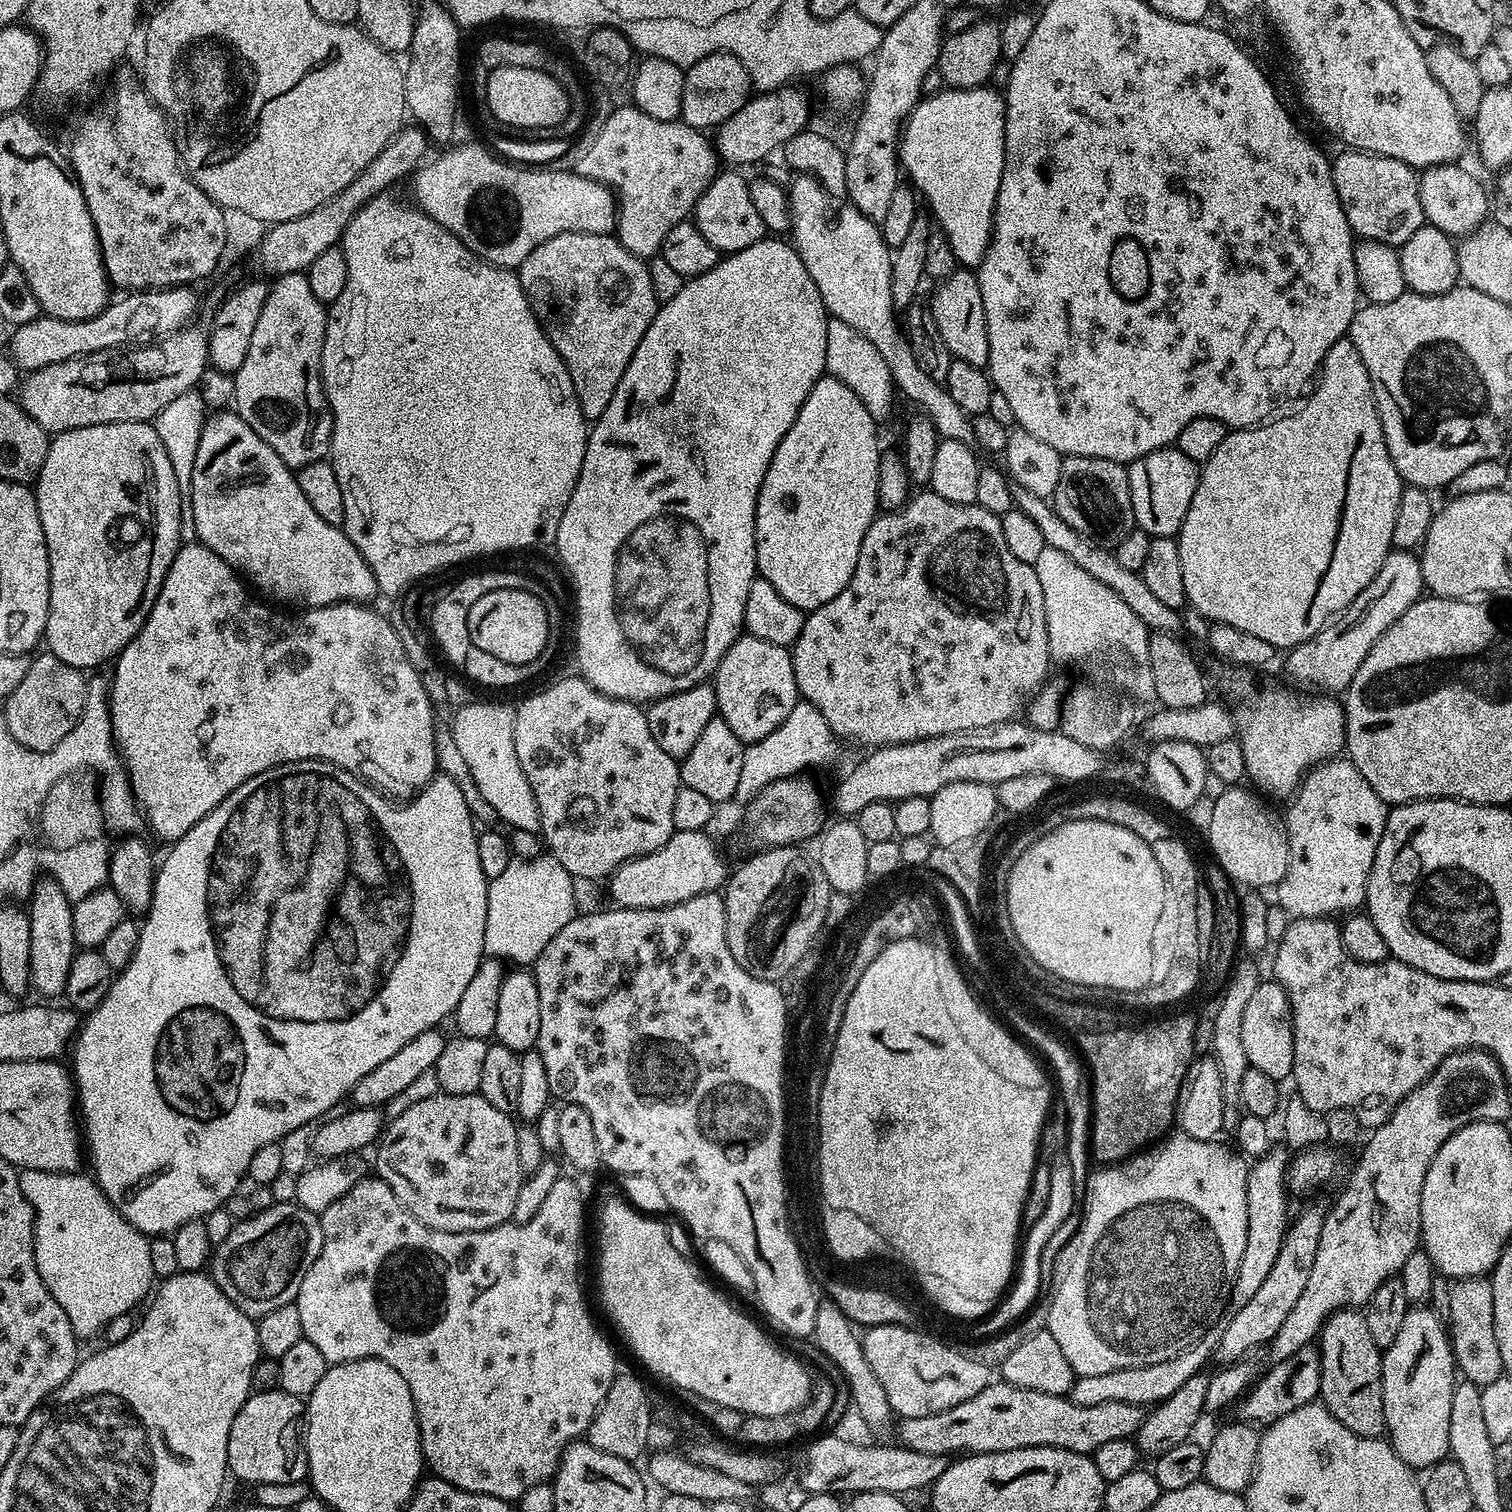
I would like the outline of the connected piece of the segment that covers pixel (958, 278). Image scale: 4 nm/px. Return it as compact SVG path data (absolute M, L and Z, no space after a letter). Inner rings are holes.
M957 270L935 285L936 293L930 297L932 313L938 330L942 330L942 342L957 360L970 362L970 366L987 369L990 354L990 338L986 330L986 310L982 306L982 290L975 275L968 270Z

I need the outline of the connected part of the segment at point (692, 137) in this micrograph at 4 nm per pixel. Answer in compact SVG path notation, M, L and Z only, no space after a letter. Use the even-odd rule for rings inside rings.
M634 106L627 107L613 107L610 118L606 118L606 126L600 128L590 150L578 158L574 171L612 189L618 205L614 229L616 239L623 248L630 250L630 254L651 258L663 249L666 234L695 213L698 198L702 198L706 186L710 186L718 174L718 157L713 141L703 131L691 128L683 120L650 118L650 114L642 114L642 110Z

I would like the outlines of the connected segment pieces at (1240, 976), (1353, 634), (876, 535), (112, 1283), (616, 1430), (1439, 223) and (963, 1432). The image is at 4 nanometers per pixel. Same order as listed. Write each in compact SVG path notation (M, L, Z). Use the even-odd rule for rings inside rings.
M1237 963L1232 969L1227 984L1222 989L1222 995L1219 997L1219 999L1221 998L1220 1005L1217 1006L1216 1013L1212 1016L1212 1049L1210 1049L1210 1054L1218 1062L1218 1070L1222 1070L1224 1127L1228 1130L1235 1129L1242 1115L1241 1109L1237 1107L1240 1102L1240 1083L1242 1082L1242 1074L1246 1074L1246 1070L1250 1067L1246 1058L1246 1050L1242 1047L1242 1018L1249 999L1254 995L1254 990L1258 990L1261 979L1262 973L1254 965Z
M1412 550L1389 552L1386 562L1382 562L1378 574L1374 574L1370 586L1366 586L1366 590L1362 590L1362 594L1358 594L1358 598L1354 598L1354 602L1350 602L1348 608L1344 609L1339 616L1329 620L1326 626L1322 626L1322 630L1318 630L1318 634L1306 638L1306 642L1302 642L1285 655L1288 657L1284 660L1284 668L1288 671L1289 678L1304 688L1316 688L1312 690L1320 694L1343 693L1350 686L1354 674L1358 674L1358 666L1362 666L1362 662L1366 662L1366 654L1370 654L1370 650L1374 650L1374 642L1378 642L1378 638L1382 638L1382 634L1386 630L1390 630L1390 626L1394 626L1394 622L1398 618L1402 618L1402 614L1406 614L1406 610L1410 610L1410 606L1417 604L1425 592L1419 555Z
M930 490L916 493L903 508L885 511L872 521L870 530L866 530L866 538L862 538L862 550L858 550L854 578L850 578L842 594L830 598L826 606L818 606L805 615L802 634L798 634L796 643L790 648L797 693L820 711L836 737L841 741L853 740L856 744L865 744L868 750L884 748L888 744L909 744L946 734L979 732L981 728L993 728L1015 721L1019 717L1016 715L1025 711L1030 698L1049 679L1048 627L1046 606L1042 602L1042 585L1038 583L1035 567L1018 562L1010 546L1006 546L1000 517L990 510L982 510L977 503L946 502L946 498L938 498L938 494Z
M25 1168L20 1172L22 1194L36 1213L34 1254L38 1274L66 1310L78 1338L96 1336L103 1324L124 1316L154 1288L150 1270L149 1237L125 1218L106 1198L91 1175L47 1172Z
M618 1374L614 1378L614 1382L610 1386L610 1390L606 1390L606 1398L602 1398L602 1406L598 1406L598 1410L594 1414L594 1418L590 1422L586 1433L588 1443L593 1444L598 1450L603 1450L606 1454L614 1454L614 1458L622 1458L629 1462L639 1461L639 1456L645 1455L644 1447L648 1444L648 1435L654 1429L654 1421L652 1418L652 1407L648 1401L649 1389L644 1388L644 1384L636 1376L624 1376Z
M1460 162L1436 164L1433 168L1423 169L1418 176L1418 198L1422 202L1425 221L1453 238L1469 236L1489 219L1488 192L1480 185L1479 178L1462 165Z
M990 1382L974 1398L925 1416L901 1419L901 1445L922 1454L979 1454L1005 1452L1023 1448L1065 1448L1071 1452L1091 1454L1105 1442L1117 1438L1133 1439L1142 1426L1145 1409L1130 1402L1075 1404L1068 1396L1042 1394L1022 1386Z

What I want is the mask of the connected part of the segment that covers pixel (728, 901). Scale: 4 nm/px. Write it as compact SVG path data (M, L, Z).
M796 846L787 848L764 848L756 853L729 875L722 888L724 905L726 906L726 942L730 946L730 954L754 978L783 981L784 976L807 952L813 951L816 935L825 931L824 919L827 917L827 906L833 890L826 882L826 874L822 874L819 863L800 853Z

